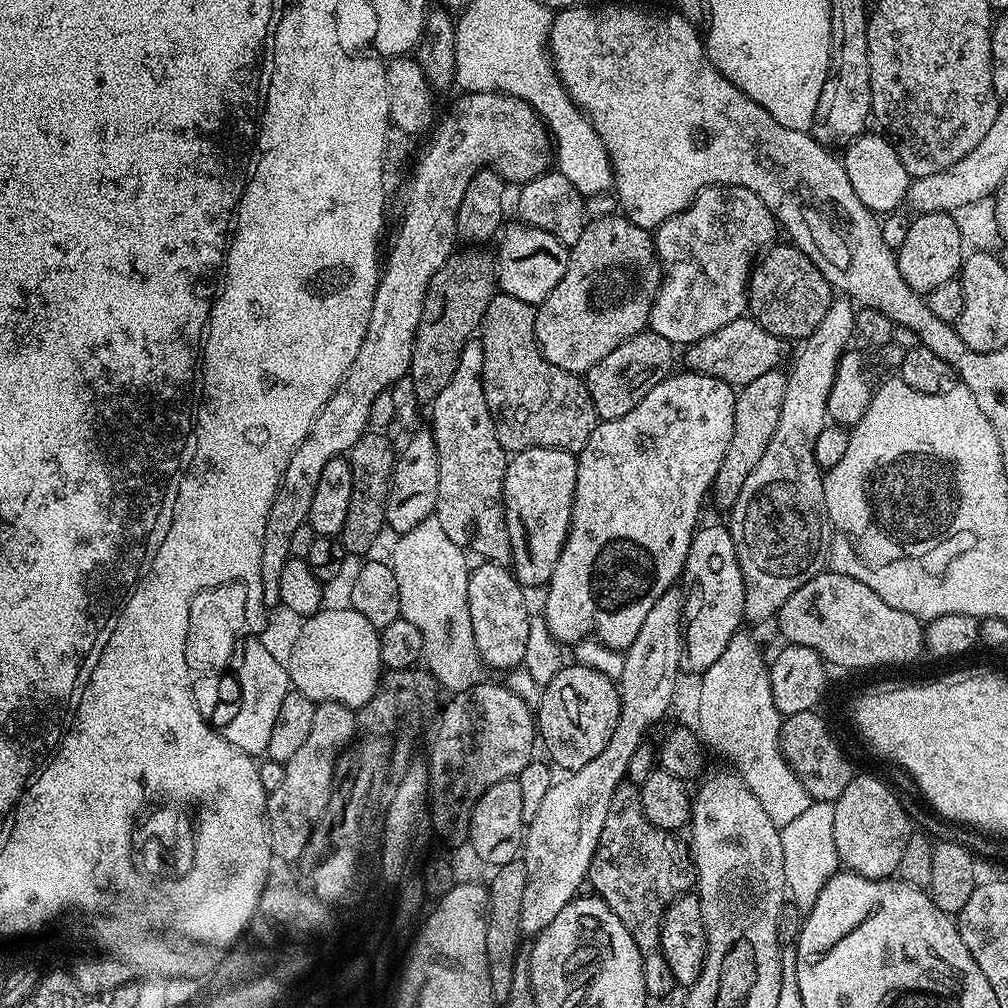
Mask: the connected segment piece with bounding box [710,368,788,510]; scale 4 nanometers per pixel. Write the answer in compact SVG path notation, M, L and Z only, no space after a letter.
M771 368L766 374L758 374L754 382L743 385L736 392L736 405L734 406L734 438L730 438L730 446L726 449L726 458L722 458L722 466L718 466L718 474L714 478L710 489L711 499L716 499L716 504L724 510L731 510L736 504L738 494L746 478L762 462L762 454L766 454L766 446L770 446L770 438L774 438L774 430L778 430L778 418L782 415L782 398L786 394L787 375L780 368Z

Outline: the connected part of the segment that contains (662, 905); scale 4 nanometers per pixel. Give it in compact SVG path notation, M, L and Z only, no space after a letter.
M621 782L614 798L610 798L606 826L602 826L602 838L598 838L588 871L591 891L604 900L606 906L622 918L622 926L630 930L630 938L634 938L642 954L642 978L646 978L646 990L653 1001L670 995L672 988L677 987L674 974L670 974L670 966L666 966L666 958L660 953L660 923L664 911L694 884L689 845L678 837L651 824L642 814L639 787Z

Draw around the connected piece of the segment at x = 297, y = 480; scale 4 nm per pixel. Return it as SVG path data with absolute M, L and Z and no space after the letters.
M464 92L453 102L448 108L448 113L444 117L439 117L438 123L435 125L434 131L431 133L432 141L424 148L424 153L420 156L420 161L416 164L416 169L412 172L412 181L404 188L404 213L400 216L400 233L392 240L392 249L388 252L388 261L383 261L382 271L379 273L376 282L376 293L374 294L374 302L370 305L368 314L368 329L360 342L360 348L352 357L352 365L344 369L344 375L339 377L336 389L325 401L318 415L312 421L312 429L306 433L303 440L297 443L295 450L292 452L290 462L286 466L286 470L280 479L280 485L276 491L274 502L270 506L270 514L266 518L266 534L262 538L262 566L260 573L262 574L262 598L265 605L274 606L280 604L280 591L278 590L278 582L282 578L282 566L286 566L286 562L290 558L290 537L293 536L294 530L298 530L298 526L307 524L308 515L310 514L310 501L314 498L314 486L318 486L318 477L322 475L322 469L325 468L326 462L330 462L335 456L344 456L352 451L354 442L358 442L358 438L369 431L368 419L370 418L370 405L373 404L374 398L378 398L378 394L389 391L394 382L398 382L403 376L409 375L409 368L412 360L412 347L415 342L415 332L418 330L419 319L422 317L423 302L427 296L427 290L430 286L430 280L434 274L444 263L447 262L448 256L454 252L458 244L456 235L456 215L458 214L458 206L462 206L462 194L466 194L466 186L470 186L470 178L474 178L474 174L479 168L492 168L506 182L514 182L513 185L519 186L525 184L528 180L533 180L541 176L543 172L549 171L550 165L554 160L554 145L548 128L541 120L540 115L534 111L526 102L522 102L522 98L514 98L508 96L505 92Z

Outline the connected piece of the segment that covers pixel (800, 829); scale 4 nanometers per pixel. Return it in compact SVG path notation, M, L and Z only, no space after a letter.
M818 800L794 822L780 828L784 882L791 899L807 910L818 898L824 883L841 867L838 846L834 846L834 810L827 800Z

